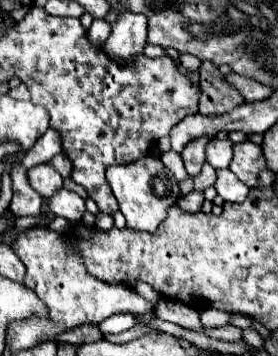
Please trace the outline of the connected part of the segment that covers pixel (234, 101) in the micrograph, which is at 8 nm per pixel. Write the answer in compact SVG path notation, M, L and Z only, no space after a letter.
M203 63L199 67L199 75L201 75L201 81L199 81L199 87L201 87L199 113L219 115L219 113L227 113L233 107L239 107L245 103L241 93L223 81L223 75L219 73L217 65Z

